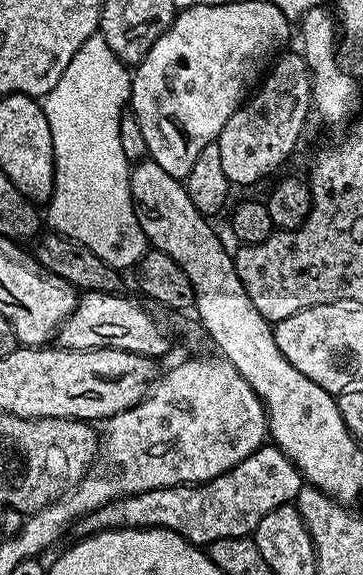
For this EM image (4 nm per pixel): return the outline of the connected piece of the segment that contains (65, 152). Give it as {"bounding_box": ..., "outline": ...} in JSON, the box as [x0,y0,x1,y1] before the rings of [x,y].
{"bounding_box":[41,34,149,270],"outline":[[[96,34],[86,40],[81,46],[81,50],[77,50],[77,54],[73,54],[73,62],[69,62],[65,74],[61,74],[61,82],[57,82],[57,86],[53,90],[49,90],[41,100],[45,118],[49,118],[49,134],[53,134],[53,152],[55,154],[55,189],[46,205],[47,212],[45,208],[46,223],[48,220],[51,223],[48,225],[54,231],[89,246],[89,250],[93,250],[93,254],[97,254],[97,258],[109,262],[111,268],[120,270],[126,270],[130,264],[131,267],[138,265],[149,248],[147,236],[141,230],[135,217],[135,204],[131,201],[131,168],[125,150],[121,150],[121,118],[125,115],[125,109],[131,102],[131,77],[132,73],[129,71],[128,65],[119,60],[117,54],[113,54],[113,50],[109,50],[109,46],[101,34]]]}

